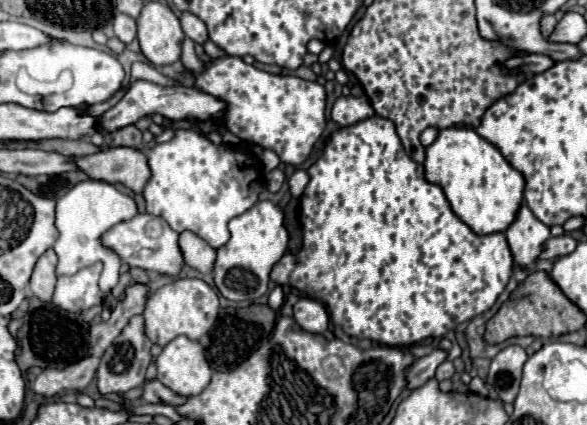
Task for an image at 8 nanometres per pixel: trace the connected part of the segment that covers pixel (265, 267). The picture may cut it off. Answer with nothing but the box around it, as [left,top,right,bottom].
[213,200,289,300]

